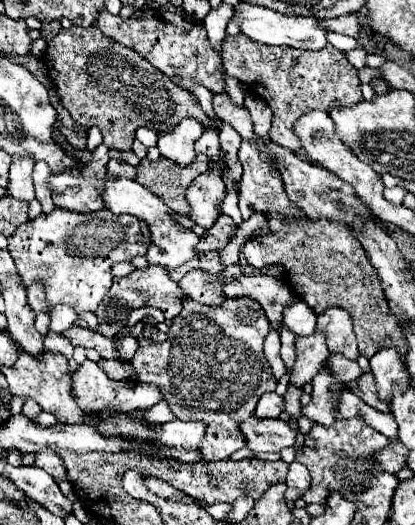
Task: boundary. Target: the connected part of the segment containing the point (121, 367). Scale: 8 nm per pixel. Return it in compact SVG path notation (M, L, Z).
M102 358L98 361L98 365L112 380L136 381L135 370L131 363L127 363L127 361L106 360Z

